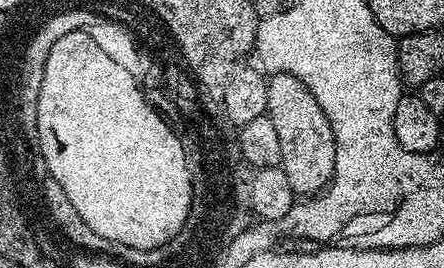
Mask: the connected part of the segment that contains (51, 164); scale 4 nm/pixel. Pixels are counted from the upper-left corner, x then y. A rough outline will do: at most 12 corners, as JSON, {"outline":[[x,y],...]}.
{"outline":[[85,32],[47,54],[46,170],[97,235],[160,248],[178,133]]}

